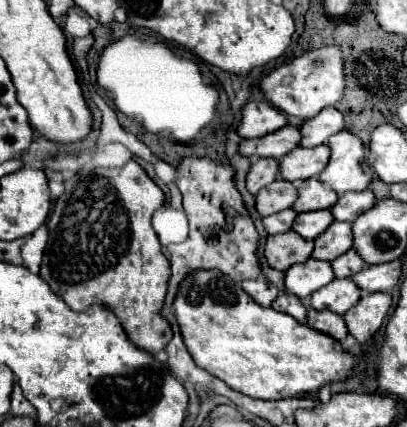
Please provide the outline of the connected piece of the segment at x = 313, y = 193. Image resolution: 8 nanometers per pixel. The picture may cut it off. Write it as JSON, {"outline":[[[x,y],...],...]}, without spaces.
{"outline":[[[307,178],[303,182],[297,182],[295,186],[297,186],[297,200],[291,208],[297,214],[331,208],[337,202],[337,194],[325,188],[317,178]]]}

